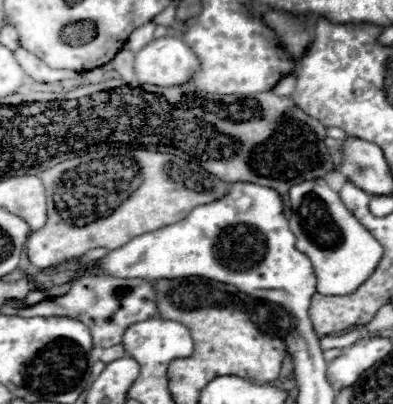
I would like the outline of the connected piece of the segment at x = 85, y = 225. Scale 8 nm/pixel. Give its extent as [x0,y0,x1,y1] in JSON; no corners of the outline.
[26,150,228,266]

